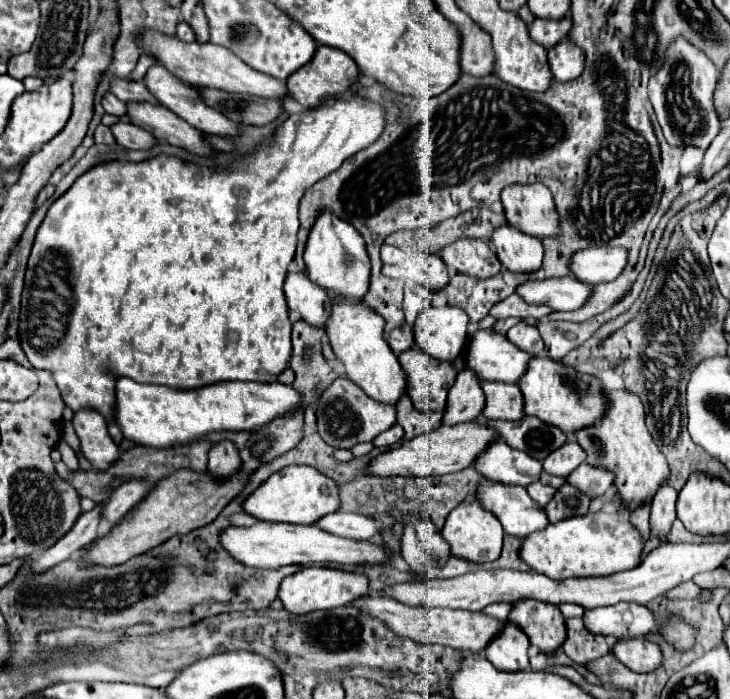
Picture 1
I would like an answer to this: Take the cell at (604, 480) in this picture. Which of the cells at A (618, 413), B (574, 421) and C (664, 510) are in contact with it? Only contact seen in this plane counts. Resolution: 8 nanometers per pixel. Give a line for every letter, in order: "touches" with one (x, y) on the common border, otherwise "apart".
A: touches (603, 468)
B: apart
C: apart

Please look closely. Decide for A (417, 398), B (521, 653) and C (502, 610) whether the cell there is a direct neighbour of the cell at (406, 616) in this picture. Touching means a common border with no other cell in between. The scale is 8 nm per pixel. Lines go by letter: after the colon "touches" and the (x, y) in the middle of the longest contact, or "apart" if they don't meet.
A: apart
B: touches (494, 638)
C: touches (493, 616)

